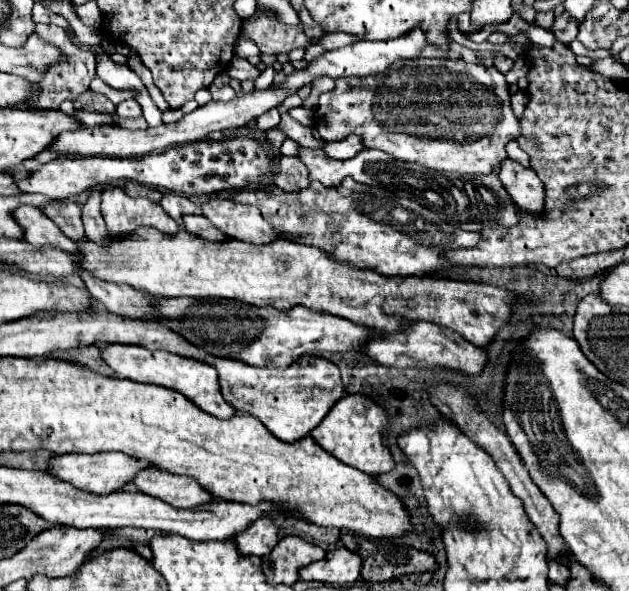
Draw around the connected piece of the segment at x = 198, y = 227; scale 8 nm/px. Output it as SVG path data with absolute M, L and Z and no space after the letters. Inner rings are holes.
M189 214L189 216L183 216L183 224L185 224L185 230L199 236L199 238L205 238L207 242L221 242L221 240L227 240L227 236L223 232L219 232L205 216L195 216L195 214Z

